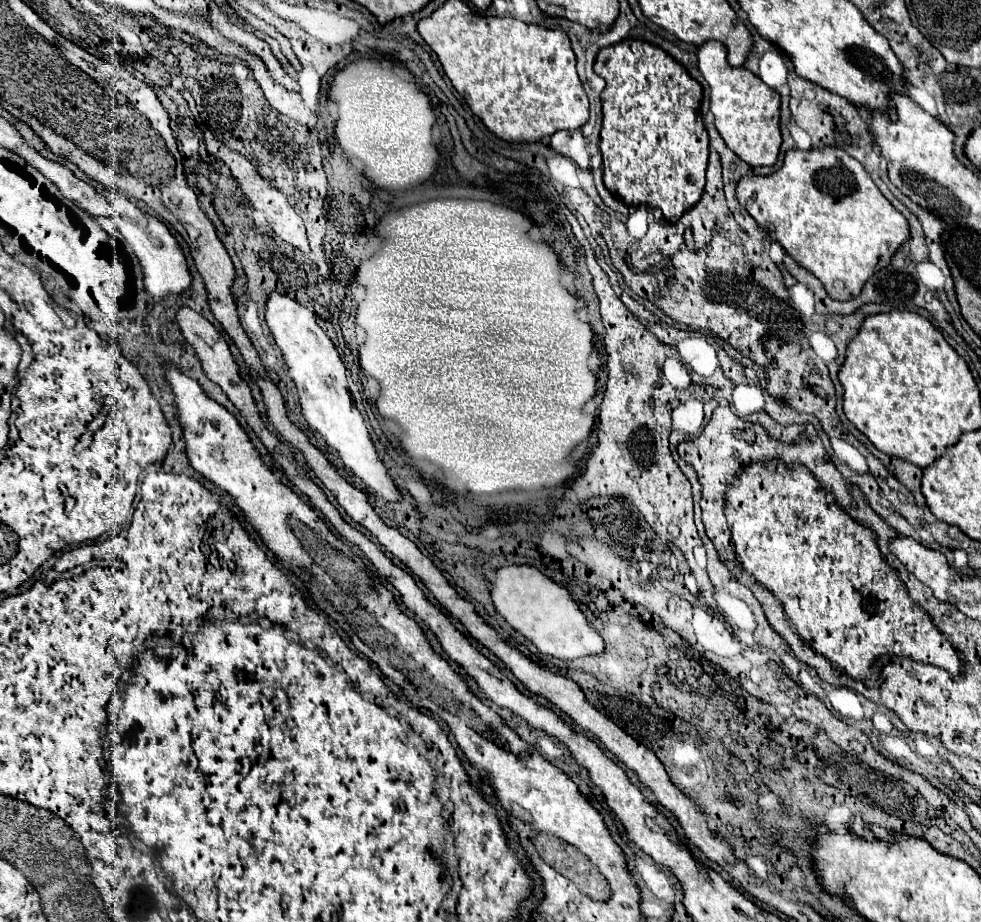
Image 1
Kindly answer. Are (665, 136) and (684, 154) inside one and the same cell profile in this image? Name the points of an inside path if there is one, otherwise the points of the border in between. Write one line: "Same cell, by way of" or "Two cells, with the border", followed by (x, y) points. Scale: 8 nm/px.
Same cell, by way of (671, 145)

